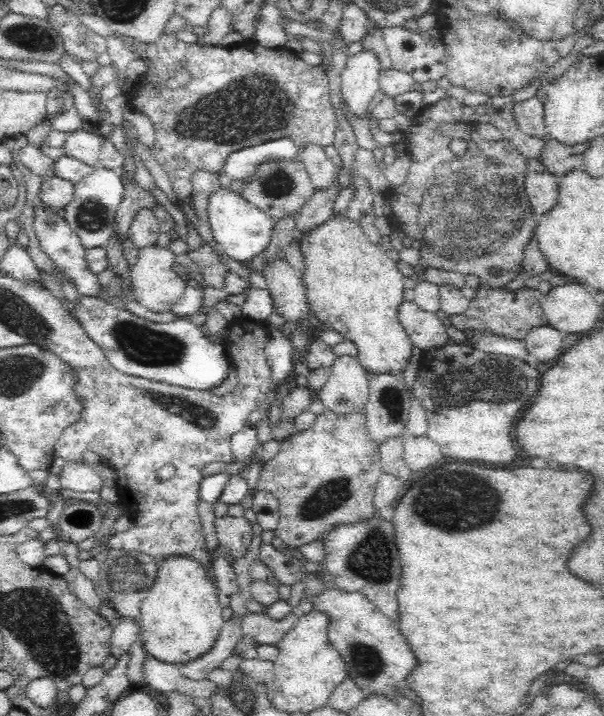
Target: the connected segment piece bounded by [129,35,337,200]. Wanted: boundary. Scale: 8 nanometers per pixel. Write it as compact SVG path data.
M171 35L145 46L148 65L152 65L152 75L158 75L160 81L176 78L178 72L183 72L185 81L176 88L164 90L164 96L155 98L145 86L138 86L140 92L132 96L131 106L144 112L155 129L155 143L152 153L162 170L168 176L173 192L178 200L189 197L192 193L192 176L196 172L208 174L222 174L226 160L234 152L244 148L252 148L272 140L286 138L301 150L308 146L331 146L334 141L334 132L337 119L330 105L330 95L326 75L320 67L311 66L302 61L296 53L286 48L262 48L258 44L242 44L226 50L220 46L202 46L197 42L182 44Z

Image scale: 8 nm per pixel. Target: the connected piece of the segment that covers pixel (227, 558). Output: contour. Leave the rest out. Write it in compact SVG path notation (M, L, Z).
M230 515L216 517L213 523L219 554L227 566L233 567L245 555L253 539L252 527L244 517Z

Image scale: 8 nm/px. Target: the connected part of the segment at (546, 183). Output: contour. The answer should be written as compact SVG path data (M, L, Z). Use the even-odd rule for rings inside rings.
M550 171L543 173L530 172L526 174L526 193L537 222L544 219L559 202L559 178Z

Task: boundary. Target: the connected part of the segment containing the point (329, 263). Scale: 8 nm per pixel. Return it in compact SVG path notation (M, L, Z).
M332 216L332 219L322 227L319 227L310 237L304 240L303 246L301 247L302 256L304 257L304 263L306 270L302 276L307 286L308 302L312 305L312 312L314 320L320 327L330 328L339 334L342 334L344 339L354 342L357 352L358 362L362 365L362 368L367 372L368 375L382 375L392 374L402 378L403 373L408 367L408 364L412 362L412 356L414 356L415 346L412 344L412 339L406 333L406 329L402 326L400 319L398 318L398 312L402 302L404 302L404 276L400 273L396 263L394 263L386 255L384 249L380 245L372 244L367 236L361 231L360 227L356 223L350 223L350 221L344 219L342 216Z

